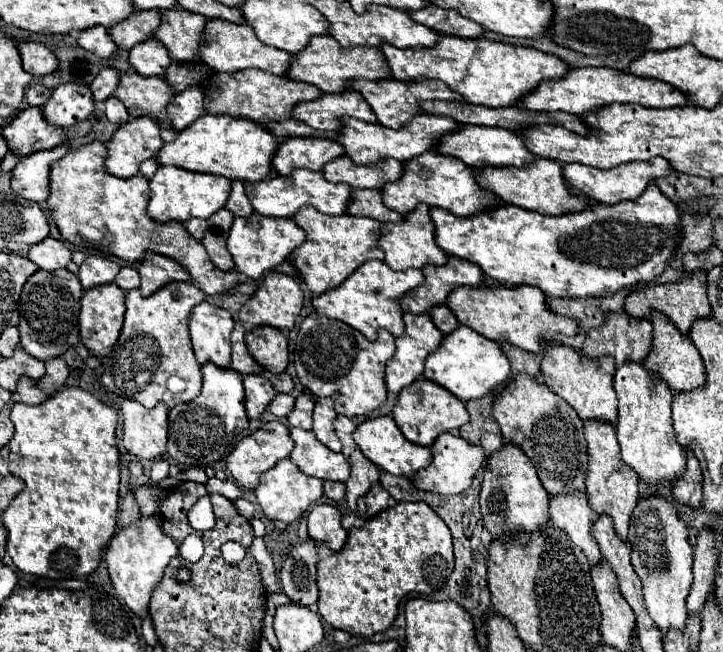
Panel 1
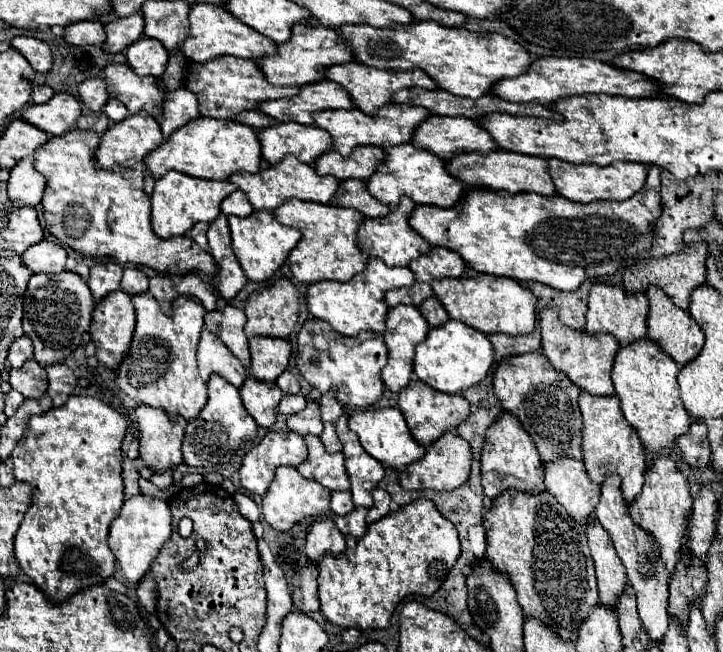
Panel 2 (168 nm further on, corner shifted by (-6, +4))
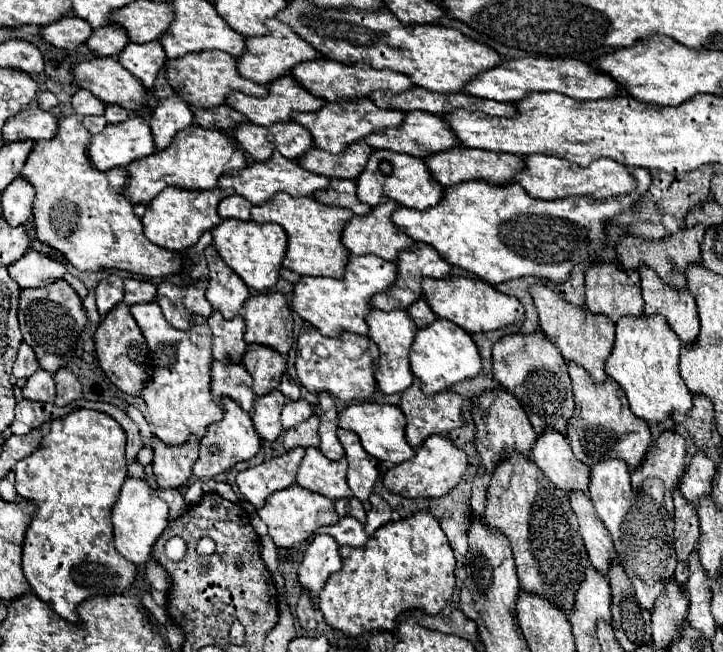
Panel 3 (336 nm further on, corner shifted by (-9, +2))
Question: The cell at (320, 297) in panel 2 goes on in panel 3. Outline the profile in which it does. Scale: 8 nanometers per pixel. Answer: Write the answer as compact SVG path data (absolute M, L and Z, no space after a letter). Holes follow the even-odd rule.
M351 256L345 276L341 280L333 278L299 278L295 284L295 294L291 300L293 310L307 322L311 322L323 336L339 338L345 332L367 336L367 316L371 312L371 298L377 292L387 292L397 280L397 268L393 262L385 262L379 256Z

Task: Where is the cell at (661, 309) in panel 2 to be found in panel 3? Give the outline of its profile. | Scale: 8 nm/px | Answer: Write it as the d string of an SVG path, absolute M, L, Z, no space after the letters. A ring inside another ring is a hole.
M641 266L641 288L645 298L645 316L663 314L669 328L677 334L683 346L695 344L699 336L699 316L693 296L667 286L651 268Z

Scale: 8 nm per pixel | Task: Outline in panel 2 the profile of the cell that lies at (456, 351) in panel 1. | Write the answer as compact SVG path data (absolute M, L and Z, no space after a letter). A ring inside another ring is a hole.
M448 320L438 328L430 328L424 342L416 346L414 356L414 374L418 380L426 382L434 390L446 394L458 394L464 388L470 388L486 378L494 364L494 350L486 334L466 326L458 320Z

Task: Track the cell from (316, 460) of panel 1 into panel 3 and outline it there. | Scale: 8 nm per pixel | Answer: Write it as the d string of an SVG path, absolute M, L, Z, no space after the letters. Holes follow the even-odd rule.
M309 446L301 462L297 484L327 496L329 500L351 498L353 492L347 484L347 460L327 460L319 448Z

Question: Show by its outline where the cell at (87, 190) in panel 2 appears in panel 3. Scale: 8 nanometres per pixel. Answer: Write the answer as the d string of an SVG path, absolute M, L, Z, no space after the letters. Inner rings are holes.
M61 116L59 118L59 132L51 140L41 140L31 150L21 176L29 178L29 182L35 186L37 194L33 200L33 220L37 238L51 248L59 250L77 270L97 272L103 268L115 268L115 270L127 270L141 276L169 276L179 274L183 268L189 268L191 262L185 254L161 248L153 242L149 242L143 234L141 218L135 216L133 208L135 204L125 196L125 186L129 182L129 172L125 168L113 168L109 172L97 170L87 154L91 142L91 134L83 128L79 116Z

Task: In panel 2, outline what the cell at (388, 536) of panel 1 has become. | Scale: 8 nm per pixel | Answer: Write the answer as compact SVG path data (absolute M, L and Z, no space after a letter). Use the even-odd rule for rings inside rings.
M430 500L410 502L398 512L392 512L380 518L378 522L370 524L368 532L362 538L346 536L346 550L340 558L332 558L330 554L322 558L322 562L318 564L320 610L328 622L342 628L356 628L356 630L386 628L392 612L406 596L420 594L430 598L442 586L458 556L460 556L460 542L452 522L448 522Z

